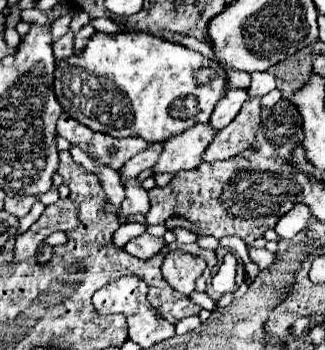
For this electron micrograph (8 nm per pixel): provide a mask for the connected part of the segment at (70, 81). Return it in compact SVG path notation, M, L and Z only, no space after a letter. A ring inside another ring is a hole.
M95 32L81 52L73 52L69 58L55 62L55 96L61 108L77 122L89 126L95 132L103 132L115 138L139 136L151 142L165 142L175 134L183 134L195 124L209 122L215 104L227 94L227 74L215 62L209 62L199 52L187 50L181 44L167 42L149 32Z

